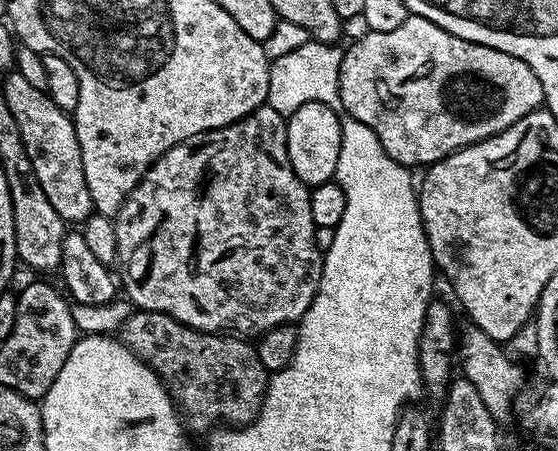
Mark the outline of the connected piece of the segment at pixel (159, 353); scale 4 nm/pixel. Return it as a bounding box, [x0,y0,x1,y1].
[118,309,270,435]

